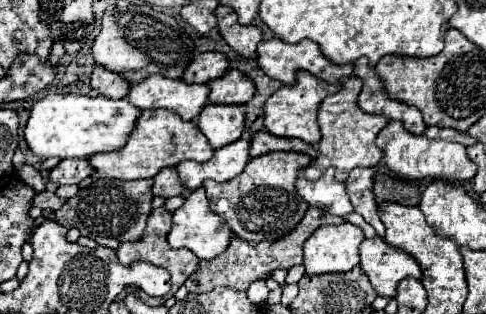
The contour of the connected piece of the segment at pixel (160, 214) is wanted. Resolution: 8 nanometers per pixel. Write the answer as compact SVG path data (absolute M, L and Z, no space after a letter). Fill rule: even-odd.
M155 208L151 210L149 218L147 218L147 226L145 226L145 232L143 232L143 238L139 242L125 242L123 246L117 248L117 258L123 266L129 266L133 262L139 262L139 260L145 260L145 262L151 262L155 266L161 266L165 270L169 270L171 274L171 290L169 290L169 298L175 296L177 288L183 286L183 282L197 270L197 264L199 264L199 258L195 258L195 254L191 254L191 250L173 250L169 248L165 236L171 228L171 214L165 210L165 208Z

